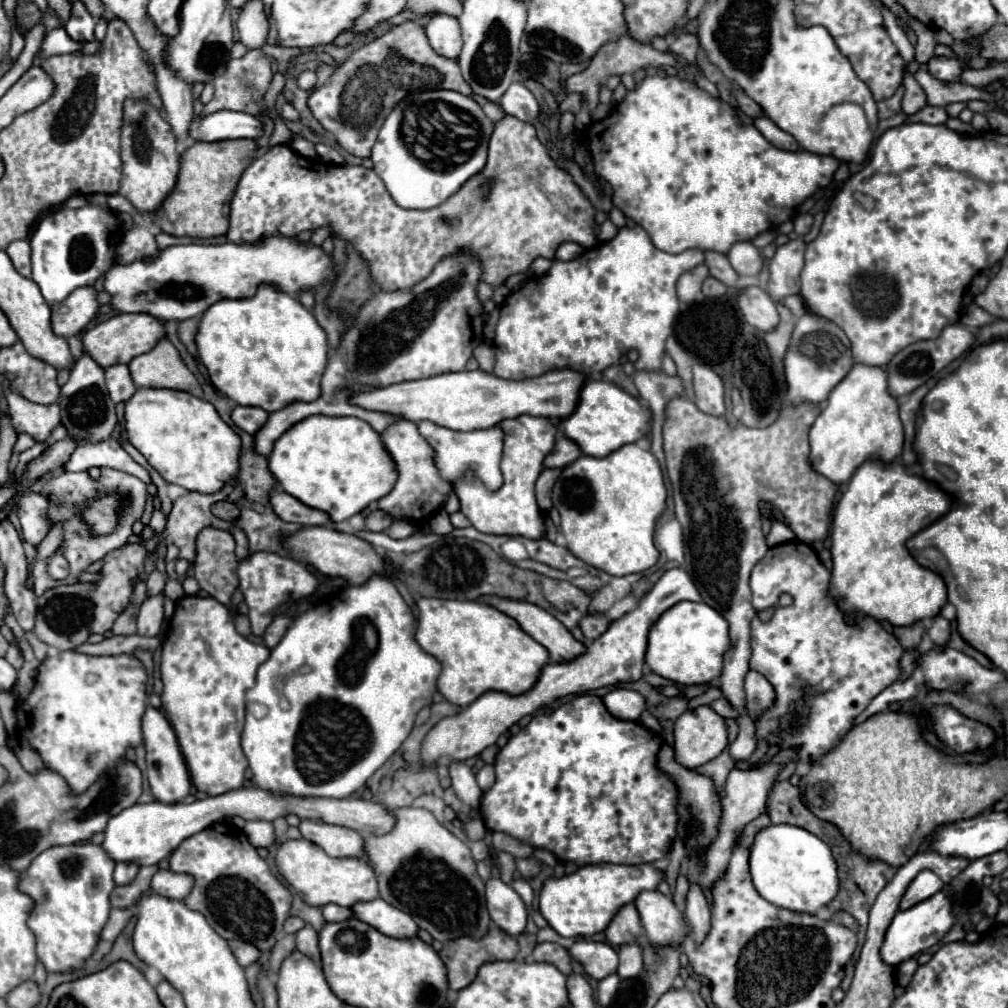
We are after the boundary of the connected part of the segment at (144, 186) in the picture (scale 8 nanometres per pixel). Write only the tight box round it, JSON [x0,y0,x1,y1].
[120,99,180,213]

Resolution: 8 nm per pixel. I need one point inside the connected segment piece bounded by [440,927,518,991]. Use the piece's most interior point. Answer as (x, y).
(462, 957)

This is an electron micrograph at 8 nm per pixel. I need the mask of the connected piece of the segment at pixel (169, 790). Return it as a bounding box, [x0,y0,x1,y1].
[142,707,190,803]

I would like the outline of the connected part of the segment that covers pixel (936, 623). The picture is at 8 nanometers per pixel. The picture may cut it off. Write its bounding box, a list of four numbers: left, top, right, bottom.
[926,615,950,645]

